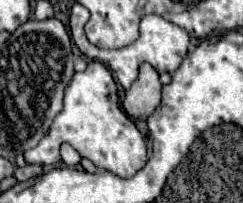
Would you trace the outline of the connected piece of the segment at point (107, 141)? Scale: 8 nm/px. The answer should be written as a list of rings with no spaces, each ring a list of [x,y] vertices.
[[[90,61],[84,73],[76,73],[72,83],[66,89],[64,95],[64,109],[60,111],[60,115],[52,121],[48,133],[44,135],[44,139],[30,151],[24,153],[26,163],[36,163],[36,165],[58,165],[60,163],[60,145],[68,143],[72,145],[82,157],[90,159],[94,165],[98,165],[100,169],[106,169],[110,173],[116,173],[120,177],[132,177],[140,167],[144,167],[144,163],[148,161],[146,157],[146,143],[142,133],[136,129],[134,121],[120,109],[118,101],[114,101],[118,97],[118,87],[116,81],[110,73],[110,69],[100,63],[100,61]]]

